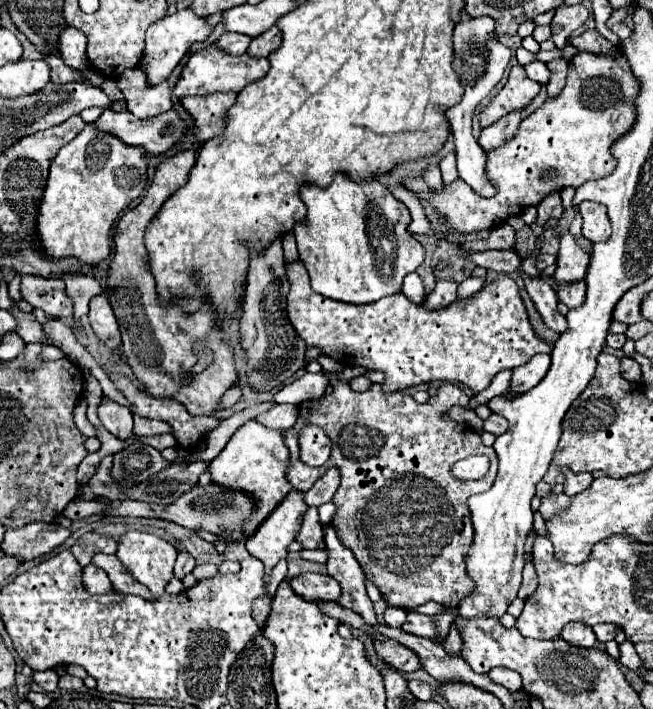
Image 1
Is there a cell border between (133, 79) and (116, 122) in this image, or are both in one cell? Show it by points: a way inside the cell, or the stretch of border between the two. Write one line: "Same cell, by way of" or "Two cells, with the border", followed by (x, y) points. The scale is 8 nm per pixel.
Two cells, with the border (127, 108), (131, 110), (133, 115), (141, 119), (155, 117), (155, 115), (160, 115), (173, 108)

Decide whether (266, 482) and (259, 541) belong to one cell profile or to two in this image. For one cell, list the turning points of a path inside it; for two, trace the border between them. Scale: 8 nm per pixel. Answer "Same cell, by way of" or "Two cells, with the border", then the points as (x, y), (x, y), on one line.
Two cells, with the border (248, 536), (255, 533), (292, 488)

